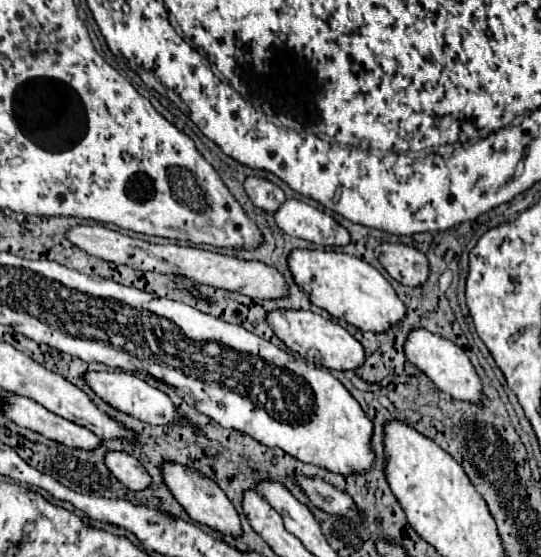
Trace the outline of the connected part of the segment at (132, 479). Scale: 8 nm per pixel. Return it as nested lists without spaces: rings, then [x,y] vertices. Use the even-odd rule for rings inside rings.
[[[109,453],[105,463],[107,469],[131,491],[141,491],[151,485],[151,477],[147,475],[141,461],[127,453]]]

